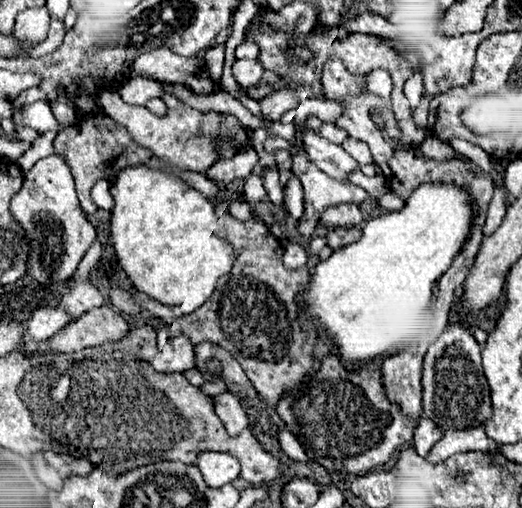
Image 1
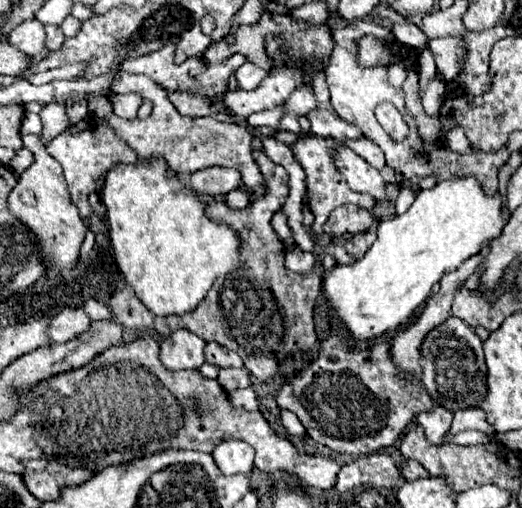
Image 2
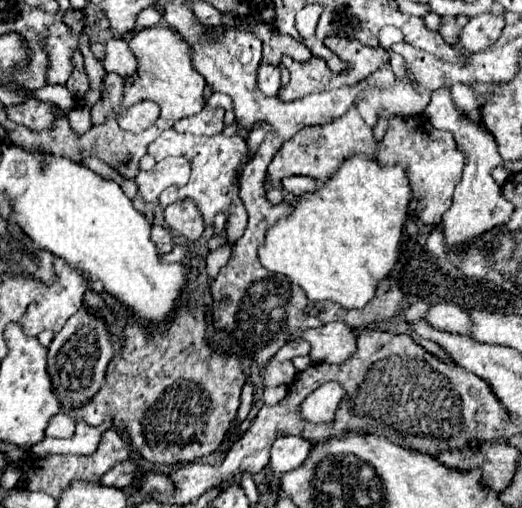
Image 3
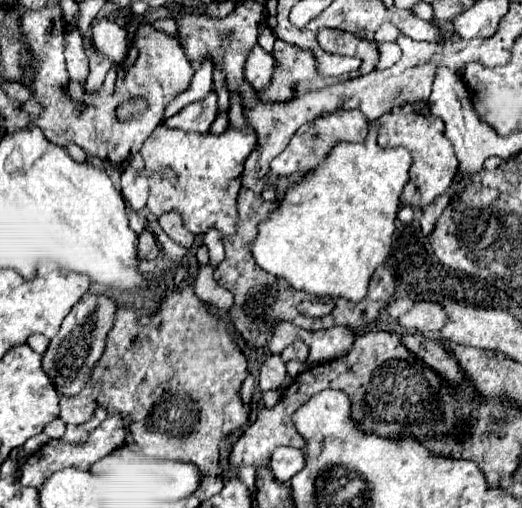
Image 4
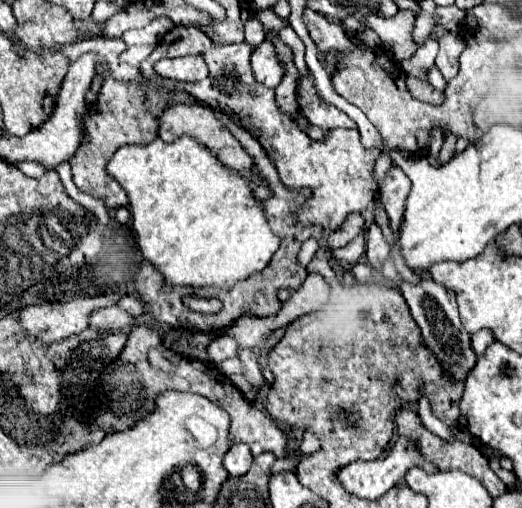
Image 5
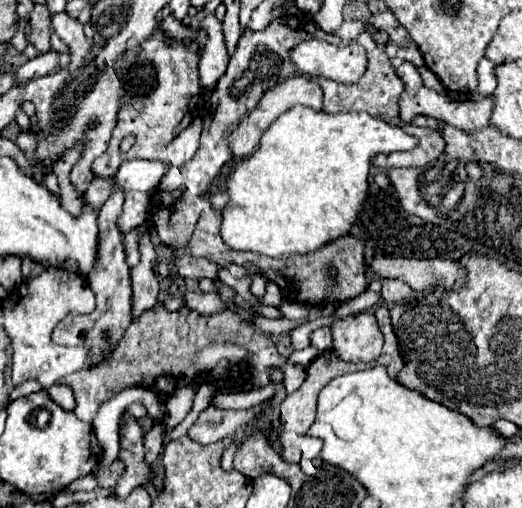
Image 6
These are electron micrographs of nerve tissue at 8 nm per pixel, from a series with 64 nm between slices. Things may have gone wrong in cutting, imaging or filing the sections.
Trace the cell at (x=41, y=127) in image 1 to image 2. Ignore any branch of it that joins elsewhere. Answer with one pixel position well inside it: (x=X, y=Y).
(x=30, y=124)

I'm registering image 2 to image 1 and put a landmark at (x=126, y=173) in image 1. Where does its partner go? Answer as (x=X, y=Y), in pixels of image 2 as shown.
(x=113, y=178)

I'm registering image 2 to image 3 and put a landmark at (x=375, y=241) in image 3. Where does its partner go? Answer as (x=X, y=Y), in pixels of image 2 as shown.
(x=139, y=233)

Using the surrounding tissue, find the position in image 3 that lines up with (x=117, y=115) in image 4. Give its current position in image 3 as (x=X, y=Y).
(x=121, y=120)

